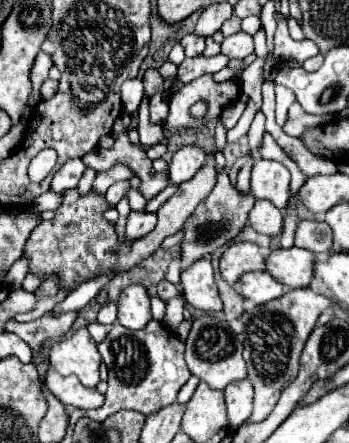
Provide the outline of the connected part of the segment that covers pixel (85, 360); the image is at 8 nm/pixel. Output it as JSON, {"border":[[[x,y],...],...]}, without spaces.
{"border":[[[88,329],[76,331],[70,339],[50,349],[50,367],[60,375],[76,375],[84,387],[96,387],[100,383],[100,363],[96,341],[90,337]]]}

